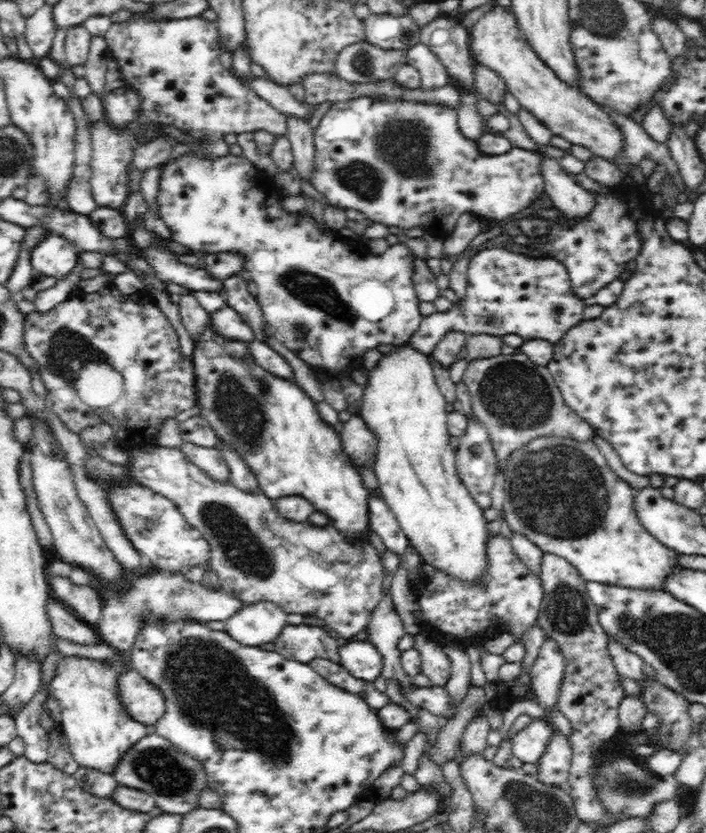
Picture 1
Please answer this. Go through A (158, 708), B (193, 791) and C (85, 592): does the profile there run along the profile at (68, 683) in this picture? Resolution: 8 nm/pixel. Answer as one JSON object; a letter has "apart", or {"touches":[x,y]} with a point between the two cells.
{"A":{"touches":[127,708]},"B":{"touches":[125,753]},"C":"apart"}

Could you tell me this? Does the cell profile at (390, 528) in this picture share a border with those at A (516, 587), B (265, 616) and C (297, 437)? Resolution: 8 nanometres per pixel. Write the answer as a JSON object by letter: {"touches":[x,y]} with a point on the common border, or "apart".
{"A":"apart","B":"apart","C":{"touches":[368,508]}}

